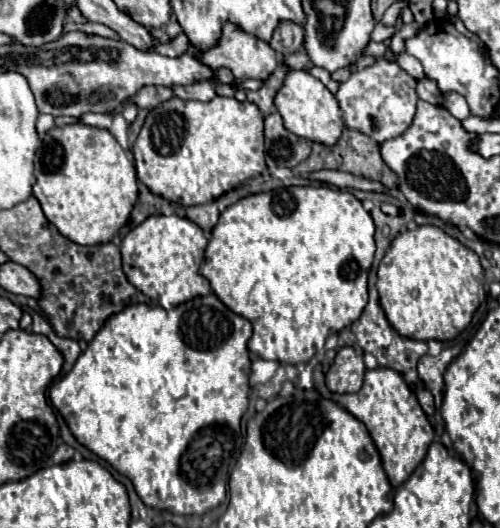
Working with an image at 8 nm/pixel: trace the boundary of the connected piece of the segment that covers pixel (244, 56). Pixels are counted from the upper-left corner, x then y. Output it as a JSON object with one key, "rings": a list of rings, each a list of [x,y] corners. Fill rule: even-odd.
{"rings":[[[232,21],[224,23],[222,35],[220,35],[220,39],[218,39],[216,45],[212,45],[206,51],[200,51],[192,43],[188,43],[186,53],[192,55],[194,59],[198,59],[202,65],[206,65],[210,69],[218,69],[218,67],[230,69],[236,79],[240,79],[240,77],[252,77],[252,79],[260,79],[262,81],[262,79],[266,79],[276,69],[276,51],[266,41],[262,41],[262,39],[258,39],[258,37],[242,31]]]}

